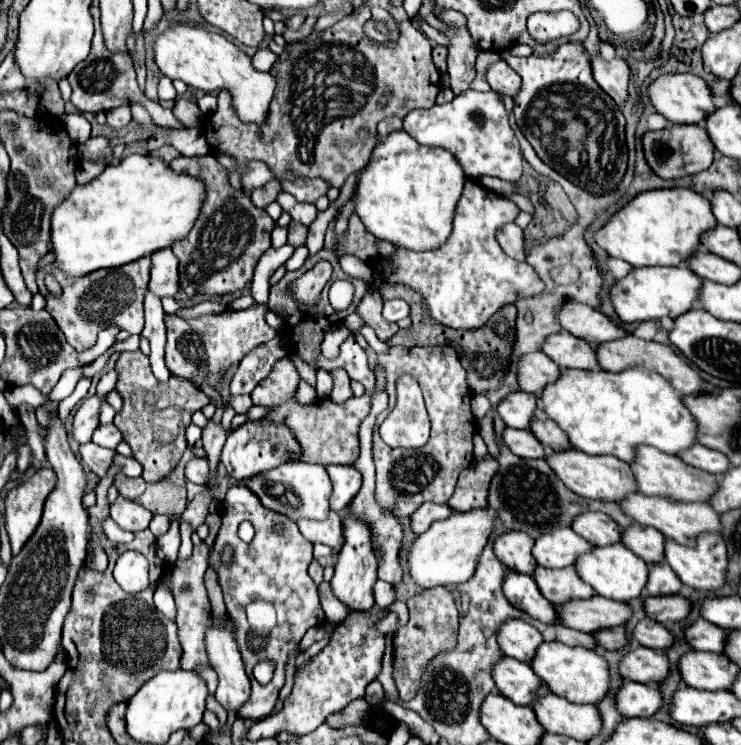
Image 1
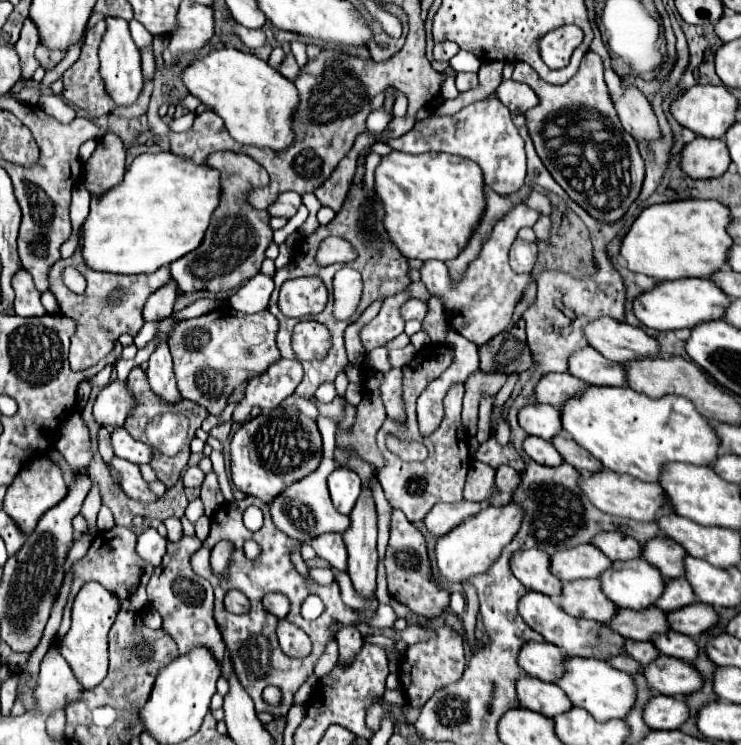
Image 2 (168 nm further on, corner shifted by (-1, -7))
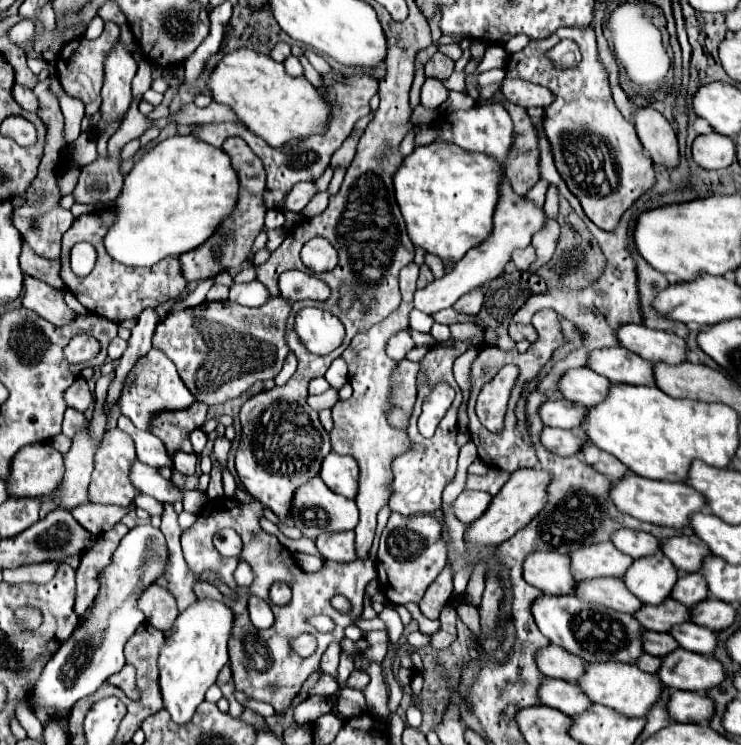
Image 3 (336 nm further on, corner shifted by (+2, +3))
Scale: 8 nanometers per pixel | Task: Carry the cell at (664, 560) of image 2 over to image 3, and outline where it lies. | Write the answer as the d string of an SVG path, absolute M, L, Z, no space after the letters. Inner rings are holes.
M679 535L663 543L663 553L679 571L695 573L701 571L703 559L709 555L709 549L697 535Z

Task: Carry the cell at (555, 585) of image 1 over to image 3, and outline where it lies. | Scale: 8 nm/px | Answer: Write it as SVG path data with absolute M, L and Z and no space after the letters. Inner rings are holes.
M603 577L599 581L583 581L577 585L575 595L585 601L601 603L607 605L609 609L629 613L629 615L633 615L637 609L643 607L643 601L639 601L625 587L623 579L613 579L613 577Z

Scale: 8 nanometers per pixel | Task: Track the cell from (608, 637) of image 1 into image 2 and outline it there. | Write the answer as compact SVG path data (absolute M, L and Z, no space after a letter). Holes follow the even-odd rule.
M634 639L624 641L624 651L626 651L628 657L638 661L640 665L646 665L646 663L654 661L660 655L658 649L654 649L650 641L634 641Z

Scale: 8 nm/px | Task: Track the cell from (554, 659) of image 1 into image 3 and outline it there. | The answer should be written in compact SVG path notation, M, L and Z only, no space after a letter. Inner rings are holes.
M611 661L603 665L587 665L585 675L575 683L579 683L579 687L587 693L587 697L591 697L593 703L611 707L617 713L623 713L625 717L647 715L647 711L661 699L661 691L663 691L663 683L657 675L645 673L637 665L619 663L619 661Z

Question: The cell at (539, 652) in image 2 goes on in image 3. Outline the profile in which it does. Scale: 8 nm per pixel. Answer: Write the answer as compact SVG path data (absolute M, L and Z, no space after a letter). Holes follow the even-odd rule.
M549 645L547 649L541 649L537 653L537 665L547 677L563 681L577 681L587 667L581 657L567 653L565 649L559 649L555 645Z

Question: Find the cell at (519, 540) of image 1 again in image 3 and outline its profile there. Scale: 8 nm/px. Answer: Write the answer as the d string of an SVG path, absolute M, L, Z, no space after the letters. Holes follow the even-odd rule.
M557 551L531 553L525 559L523 577L545 595L573 595L577 587L577 581L571 575L569 555Z

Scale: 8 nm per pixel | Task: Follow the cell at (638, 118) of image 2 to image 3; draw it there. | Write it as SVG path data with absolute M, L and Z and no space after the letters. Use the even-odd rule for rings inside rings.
M651 107L639 109L635 113L635 131L645 151L655 163L667 169L679 165L679 147L677 147L675 131L659 111Z

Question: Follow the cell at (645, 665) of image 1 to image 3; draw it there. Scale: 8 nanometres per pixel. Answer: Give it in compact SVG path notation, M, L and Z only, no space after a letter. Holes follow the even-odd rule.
M679 647L663 657L657 675L669 689L705 693L725 679L725 667L713 655L697 655Z

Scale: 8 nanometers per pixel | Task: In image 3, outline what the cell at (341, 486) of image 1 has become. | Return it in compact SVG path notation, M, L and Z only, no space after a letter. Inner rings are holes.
M329 453L321 467L321 479L325 485L347 499L355 499L359 487L359 465L351 455Z

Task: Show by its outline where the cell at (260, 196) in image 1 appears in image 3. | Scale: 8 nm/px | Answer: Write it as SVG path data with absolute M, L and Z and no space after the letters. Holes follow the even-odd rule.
M313 181L297 183L285 199L285 209L287 211L303 211L305 205L315 197L315 193L317 193L317 187L315 187Z

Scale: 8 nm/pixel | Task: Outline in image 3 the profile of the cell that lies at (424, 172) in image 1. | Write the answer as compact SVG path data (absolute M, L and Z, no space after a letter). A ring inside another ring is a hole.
M445 141L415 147L393 177L395 197L413 245L437 255L449 271L471 247L487 239L501 177L501 167L491 155L471 153Z

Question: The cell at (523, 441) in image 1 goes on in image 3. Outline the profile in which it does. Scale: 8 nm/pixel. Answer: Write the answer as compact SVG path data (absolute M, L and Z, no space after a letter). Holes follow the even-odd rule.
M545 427L541 433L541 441L549 451L563 457L577 455L587 445L587 437L579 437L573 431L555 429L555 427Z

